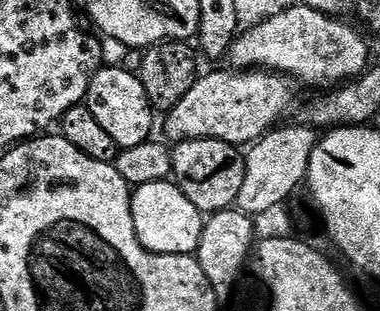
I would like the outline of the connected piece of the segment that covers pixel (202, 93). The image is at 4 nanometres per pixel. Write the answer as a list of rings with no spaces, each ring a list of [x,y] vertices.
[[[273,71],[229,72],[203,72],[192,91],[165,114],[166,133],[171,142],[220,139],[229,145],[249,147],[281,122],[278,120],[289,111],[294,101],[295,86],[285,76]]]

